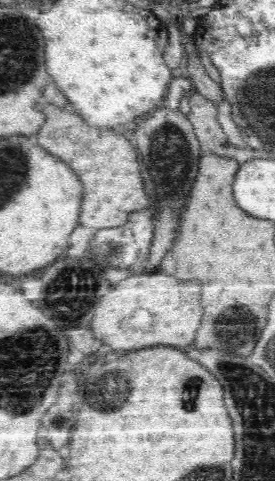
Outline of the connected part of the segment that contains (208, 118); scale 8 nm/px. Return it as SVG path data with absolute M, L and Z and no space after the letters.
M193 91L189 98L189 106L191 109L187 118L194 126L194 133L203 151L220 154L240 164L256 158L252 147L240 149L228 142L226 133L216 118L217 106L210 99L204 97L202 93Z

